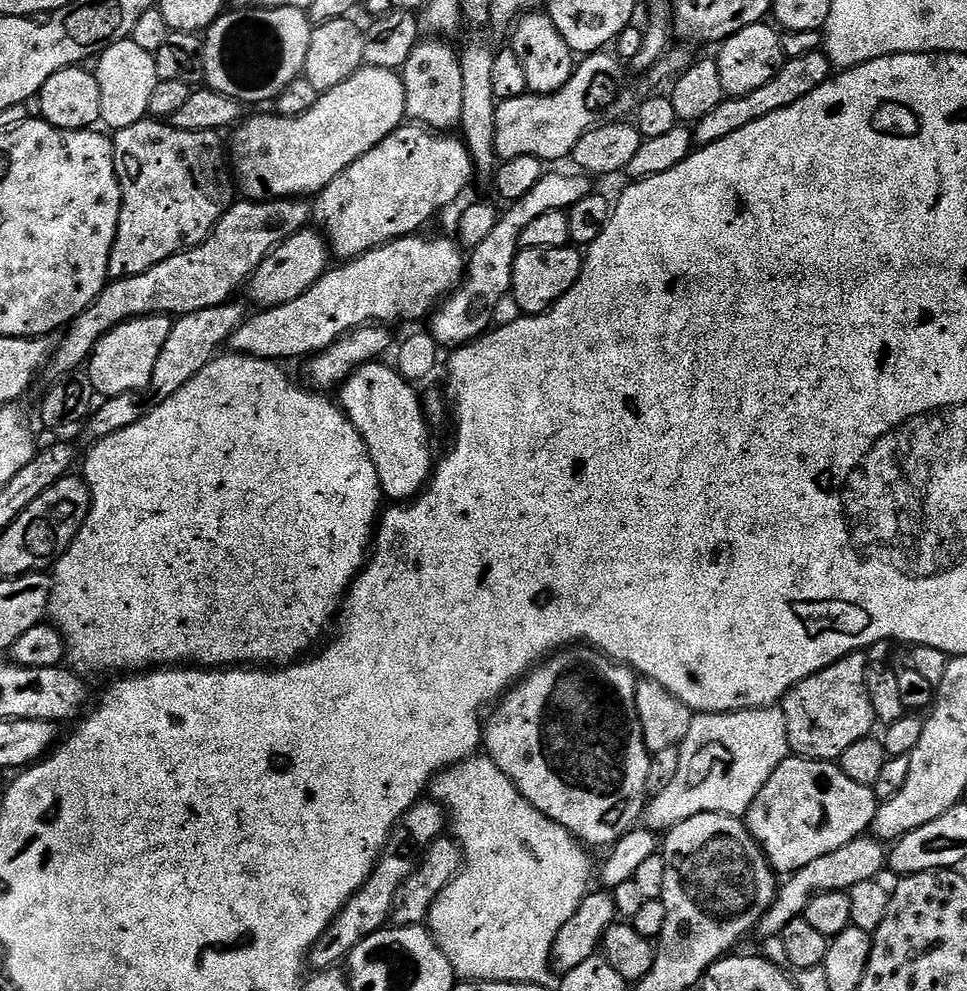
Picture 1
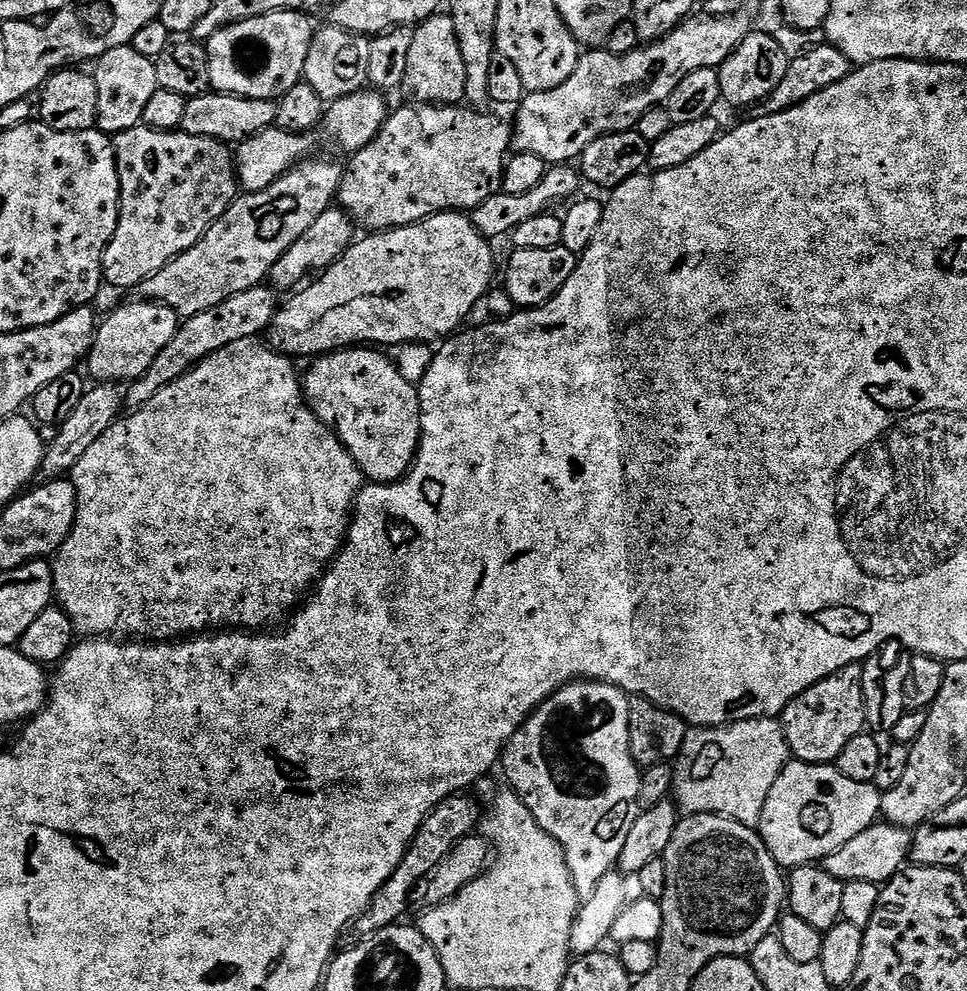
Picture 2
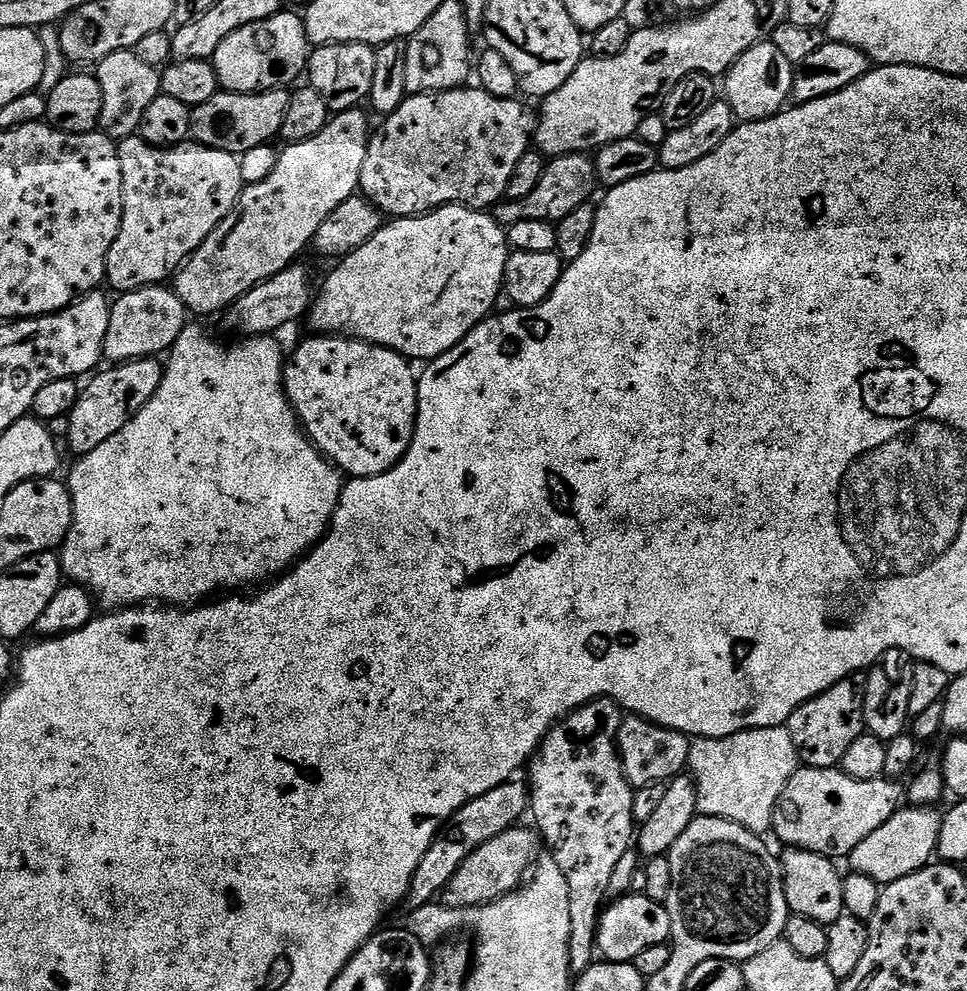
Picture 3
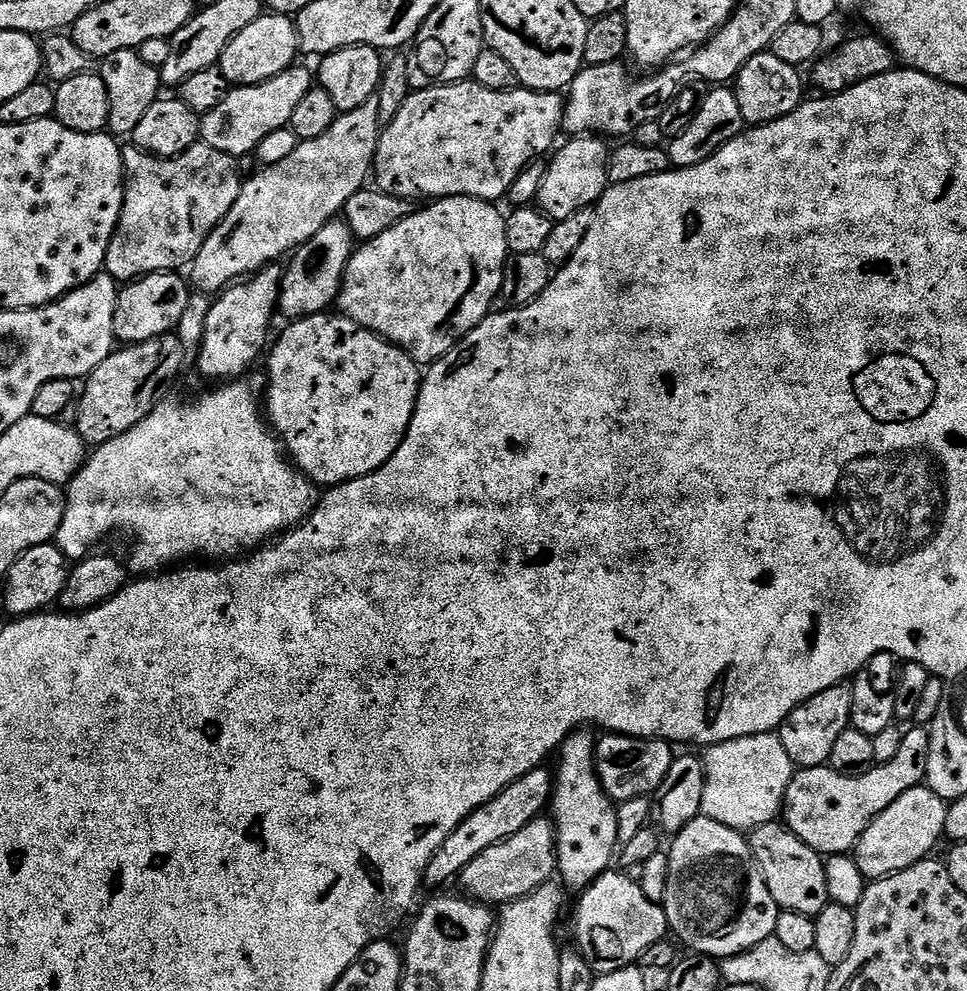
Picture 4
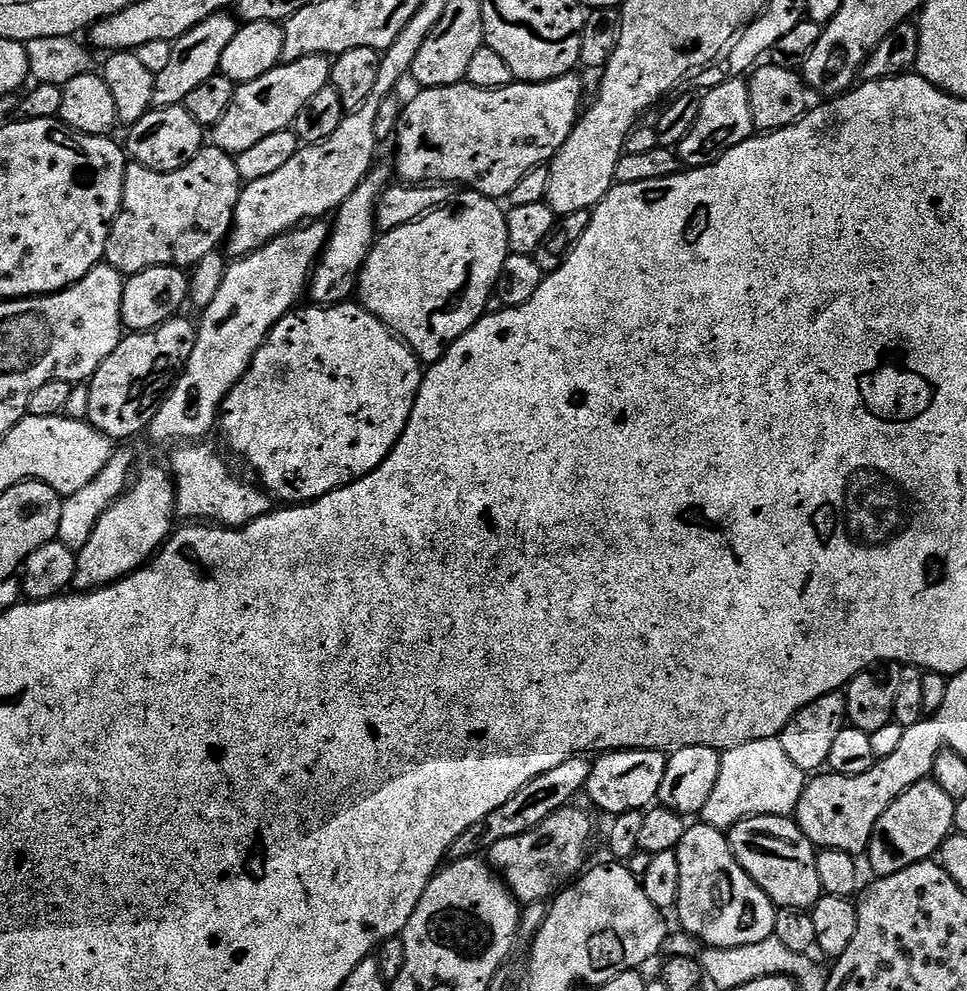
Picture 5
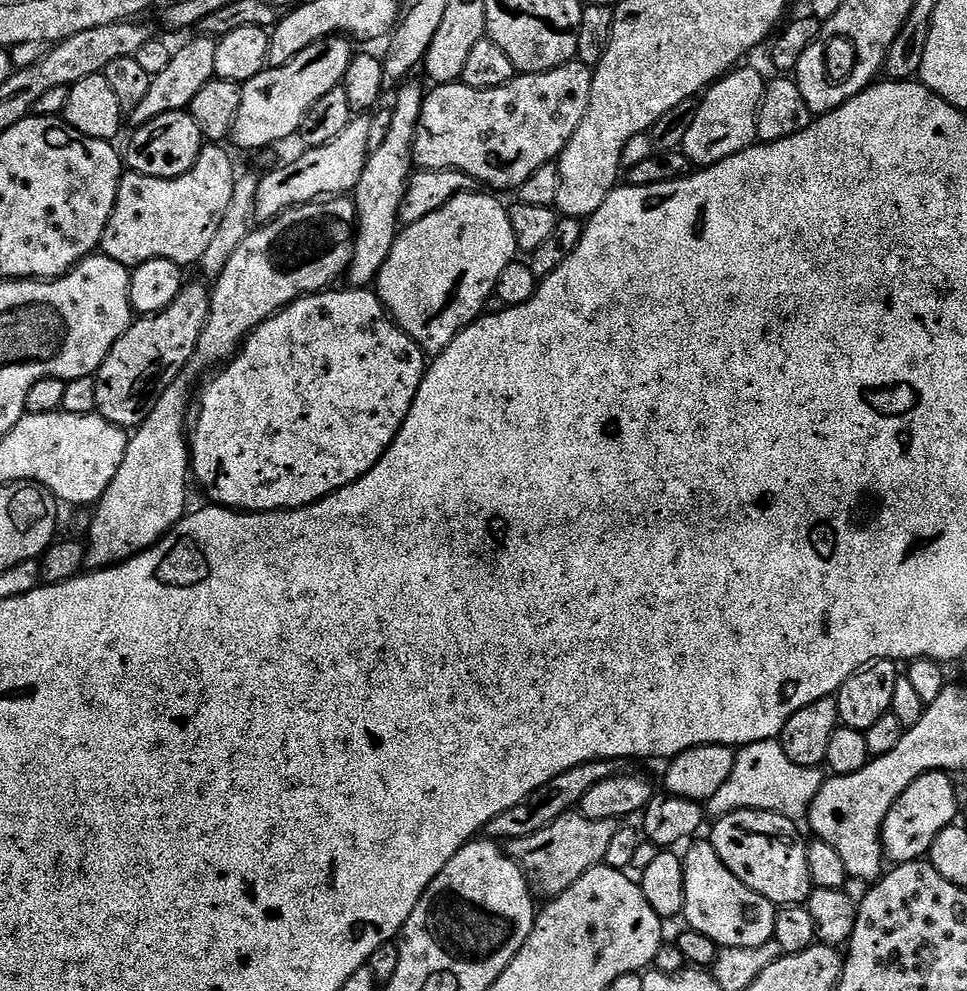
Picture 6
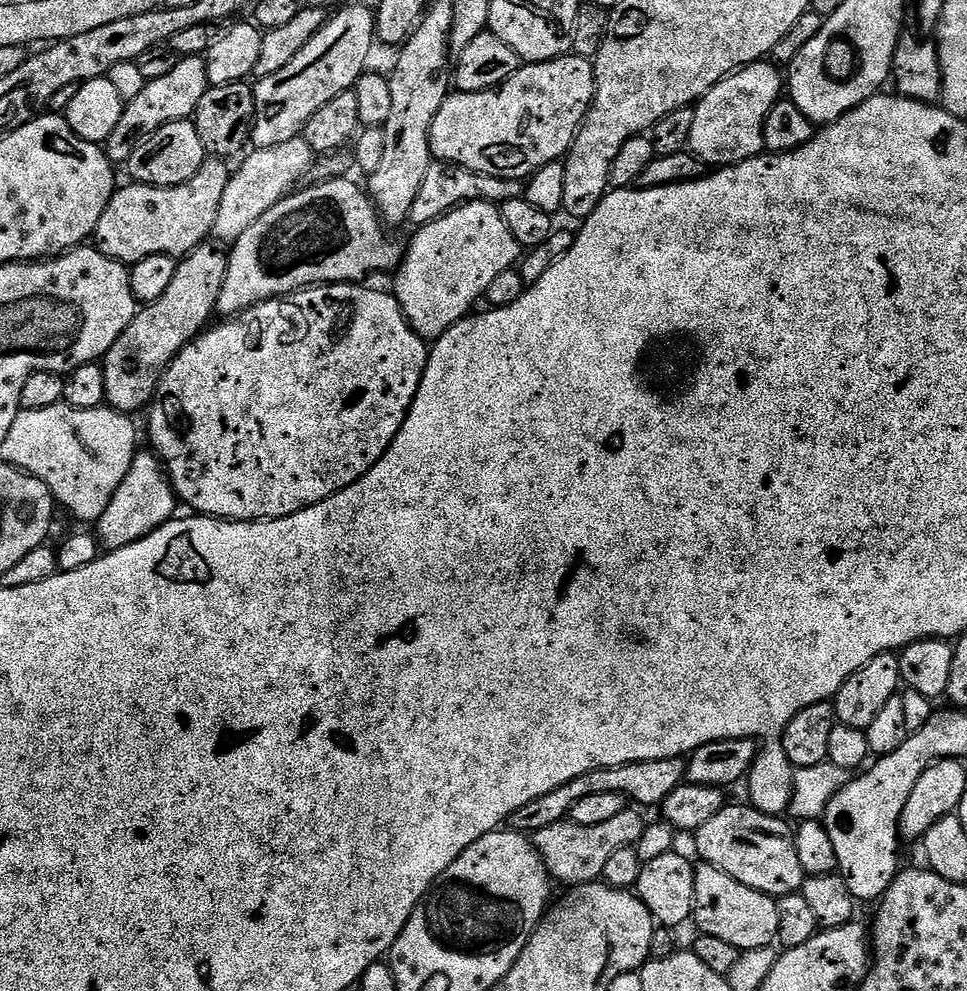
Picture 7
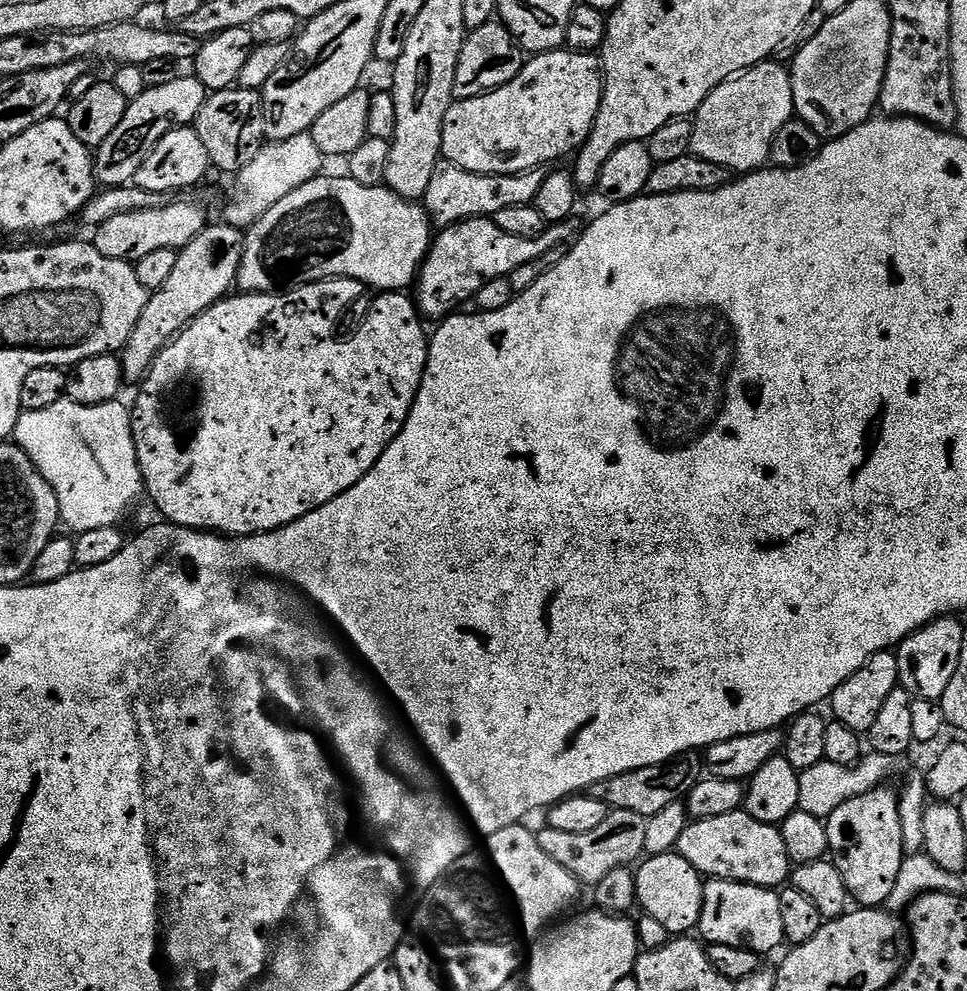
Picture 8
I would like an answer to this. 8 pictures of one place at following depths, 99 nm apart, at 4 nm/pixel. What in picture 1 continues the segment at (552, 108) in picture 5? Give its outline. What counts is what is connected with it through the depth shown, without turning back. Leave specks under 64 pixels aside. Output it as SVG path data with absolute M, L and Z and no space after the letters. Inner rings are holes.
M401 126L395 128L384 141L378 146L374 146L374 150L370 150L366 154L362 154L362 158L358 158L346 170L342 170L342 174L338 174L331 182L324 187L322 191L315 197L314 203L314 220L322 229L322 235L330 249L333 257L339 258L341 261L354 260L356 257L366 254L372 248L378 247L380 244L386 244L393 240L399 240L401 236L410 236L421 231L420 228L435 212L440 212L443 208L448 208L460 195L464 192L464 187L468 184L468 179L473 179L474 165L472 156L468 152L468 147L464 145L463 139L452 137L452 134L437 134L431 128L423 126Z

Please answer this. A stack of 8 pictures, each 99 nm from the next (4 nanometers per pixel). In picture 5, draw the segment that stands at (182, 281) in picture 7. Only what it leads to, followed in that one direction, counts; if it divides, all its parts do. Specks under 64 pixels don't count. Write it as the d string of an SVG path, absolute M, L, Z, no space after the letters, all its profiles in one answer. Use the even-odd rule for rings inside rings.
M173 318L167 320L162 326L158 326L152 332L133 332L125 335L120 345L98 366L92 379L87 381L90 390L90 410L87 423L96 428L103 436L113 442L128 440L145 431L149 422L154 418L161 400L164 399L169 388L176 383L176 378L186 366L190 354L194 354L194 342L196 341L197 325L188 320Z

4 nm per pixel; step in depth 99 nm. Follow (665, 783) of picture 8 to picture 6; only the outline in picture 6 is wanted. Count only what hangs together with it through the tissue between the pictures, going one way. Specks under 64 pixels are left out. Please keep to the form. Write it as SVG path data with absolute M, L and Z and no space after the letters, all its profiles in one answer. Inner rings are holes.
M595 760L586 762L582 766L574 766L574 770L566 770L566 774L558 774L546 786L538 786L538 790L531 792L518 806L510 806L510 810L502 810L498 818L494 818L488 823L486 832L493 841L507 842L526 838L554 822L559 816L573 811L598 786L598 782L606 782L606 778L614 778L621 771L622 764L618 760Z

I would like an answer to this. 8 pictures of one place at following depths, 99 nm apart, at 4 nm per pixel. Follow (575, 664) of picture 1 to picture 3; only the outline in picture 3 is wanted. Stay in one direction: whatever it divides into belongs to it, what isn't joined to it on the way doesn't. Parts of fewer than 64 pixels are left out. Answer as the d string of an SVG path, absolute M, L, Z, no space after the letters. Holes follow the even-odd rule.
M591 700L556 721L526 765L530 816L536 819L535 827L543 843L548 843L547 851L558 862L569 887L568 967L576 974L594 963L596 926L606 900L605 889L614 866L634 840L634 789L624 776L616 752L621 719L622 709L615 700Z

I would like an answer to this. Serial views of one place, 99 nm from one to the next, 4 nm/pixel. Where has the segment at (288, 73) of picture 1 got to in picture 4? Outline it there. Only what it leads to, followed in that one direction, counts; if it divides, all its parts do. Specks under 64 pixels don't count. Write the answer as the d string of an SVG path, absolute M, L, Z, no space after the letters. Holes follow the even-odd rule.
M262 14L225 46L218 67L229 85L261 84L293 67L297 63L299 47L296 25L289 17Z

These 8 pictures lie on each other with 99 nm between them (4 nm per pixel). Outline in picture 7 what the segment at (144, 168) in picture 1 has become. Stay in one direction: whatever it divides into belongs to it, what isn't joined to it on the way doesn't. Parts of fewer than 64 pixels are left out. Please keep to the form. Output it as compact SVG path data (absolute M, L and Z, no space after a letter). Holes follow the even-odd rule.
M220 158L205 159L204 165L198 170L198 174L194 174L194 178L190 178L190 182L182 182L178 186L170 186L163 188L162 186L150 186L149 184L138 184L135 182L128 182L128 185L117 187L116 193L110 198L110 202L106 206L106 210L102 210L102 218L98 218L98 226L94 233L94 246L106 258L116 260L118 263L125 266L131 266L142 262L142 258L150 258L151 256L171 256L173 258L183 258L189 252L193 252L199 244L205 243L212 236L212 227L218 218L218 206L222 203L222 194L228 185L228 178L230 175L230 168L227 168L225 161Z

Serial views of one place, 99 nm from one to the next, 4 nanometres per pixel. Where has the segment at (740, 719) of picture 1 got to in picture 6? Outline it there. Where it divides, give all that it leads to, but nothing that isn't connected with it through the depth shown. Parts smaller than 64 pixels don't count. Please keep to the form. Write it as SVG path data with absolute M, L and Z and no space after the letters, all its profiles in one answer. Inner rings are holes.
M779 739L745 744L736 752L734 770L730 770L730 778L722 782L722 790L706 801L706 812L712 818L728 816L732 812L776 812L788 820L800 822L807 817L808 807L814 802L825 779L820 768L807 768L798 766L798 762L790 762Z

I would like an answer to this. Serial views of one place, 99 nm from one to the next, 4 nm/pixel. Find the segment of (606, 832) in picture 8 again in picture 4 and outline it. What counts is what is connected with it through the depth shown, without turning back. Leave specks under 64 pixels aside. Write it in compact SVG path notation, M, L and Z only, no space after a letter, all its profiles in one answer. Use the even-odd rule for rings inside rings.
M541 818L518 830L518 834L490 846L490 850L482 850L470 866L460 871L458 884L464 887L463 895L475 903L503 906L529 896L556 875L556 830L551 819Z

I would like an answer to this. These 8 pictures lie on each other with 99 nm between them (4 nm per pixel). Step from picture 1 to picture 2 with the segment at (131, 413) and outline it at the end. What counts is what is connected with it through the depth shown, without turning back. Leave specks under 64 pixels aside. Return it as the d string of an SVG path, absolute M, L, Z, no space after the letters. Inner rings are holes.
M261 286L246 290L242 294L234 294L226 298L226 302L218 302L218 306L213 306L210 310L202 310L202 314L187 317L174 334L174 338L170 338L166 350L162 350L162 354L154 358L154 366L146 370L141 380L133 380L127 385L127 407L132 410L141 408L146 402L150 402L150 398L157 396L167 384L182 378L191 368L202 363L207 356L218 350L226 350L230 342L242 342L242 338L259 337L267 333L272 327L277 307L276 289L271 286Z

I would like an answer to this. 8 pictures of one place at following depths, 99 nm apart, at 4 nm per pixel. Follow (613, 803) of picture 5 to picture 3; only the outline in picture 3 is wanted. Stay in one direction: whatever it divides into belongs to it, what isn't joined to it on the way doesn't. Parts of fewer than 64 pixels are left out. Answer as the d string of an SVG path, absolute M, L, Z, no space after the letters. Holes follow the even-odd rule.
M625 715L618 726L616 752L620 756L620 766L624 771L624 776L628 779L628 783L632 785L633 789L649 788L652 784L663 785L672 777L681 775L688 766L689 747L689 737L684 736L681 732L658 726L649 720L643 720L640 716Z

